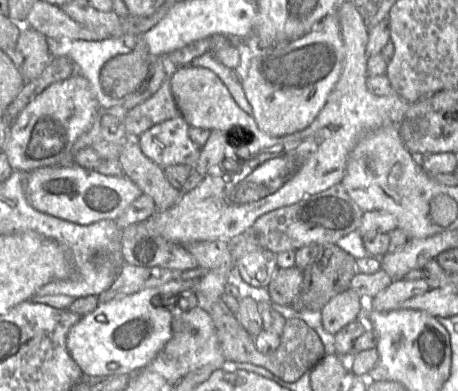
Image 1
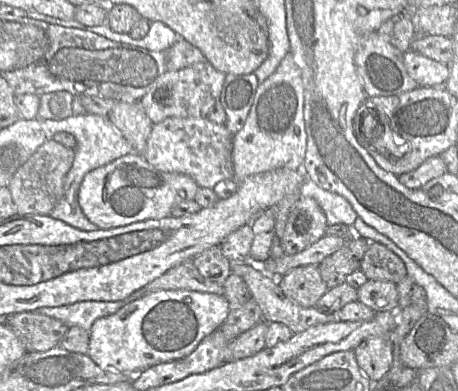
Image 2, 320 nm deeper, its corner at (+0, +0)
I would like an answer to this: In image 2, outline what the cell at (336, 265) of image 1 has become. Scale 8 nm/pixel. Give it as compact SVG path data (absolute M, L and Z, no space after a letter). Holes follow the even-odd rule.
M353 235L339 250L320 262L318 268L328 289L343 284L348 275L360 269L369 243L366 239Z

